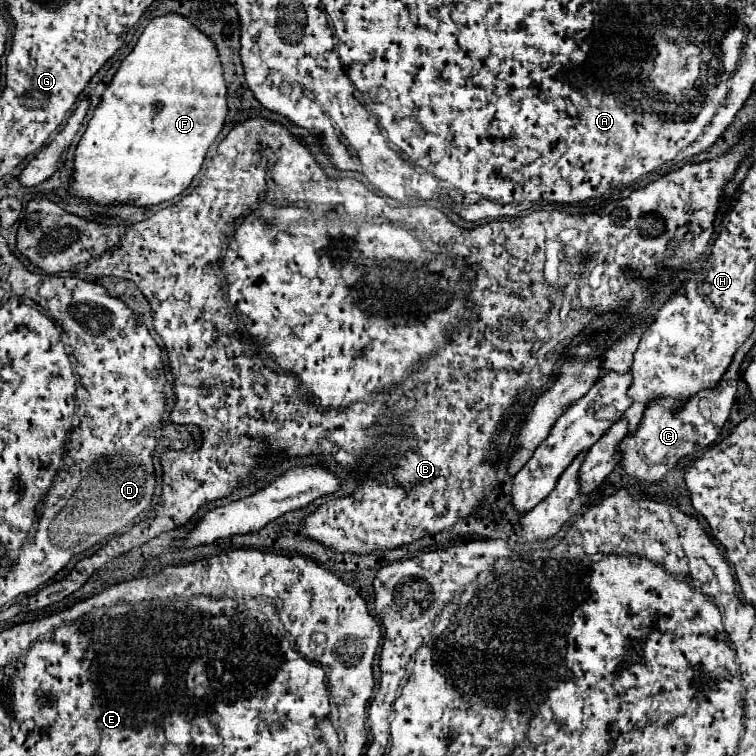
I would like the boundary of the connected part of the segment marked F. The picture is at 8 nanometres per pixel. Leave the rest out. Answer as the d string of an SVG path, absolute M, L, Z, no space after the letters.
M182 15L152 19L102 93L102 101L94 109L82 139L78 141L68 195L102 207L116 207L124 203L150 207L178 197L200 171L208 147L214 143L224 125L226 113L222 63L212 39L202 35Z

